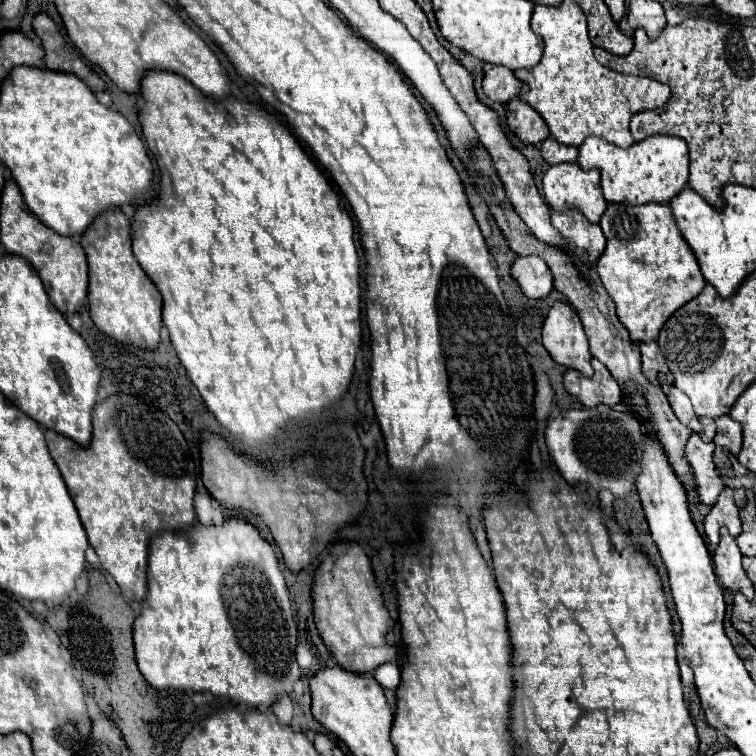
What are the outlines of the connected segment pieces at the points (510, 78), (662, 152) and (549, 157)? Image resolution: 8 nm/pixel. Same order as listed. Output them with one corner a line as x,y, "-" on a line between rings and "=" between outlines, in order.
489,66
483,78
483,90
495,102
509,102
521,92
521,80
505,66
=
655,134
647,140
635,142
629,148
619,148
603,138
589,136
579,146
577,164
583,170
597,168
601,172
601,188
607,202
623,204
643,204
661,202
667,204
677,196
689,178
689,148
683,138
=
547,138
541,142
541,156
549,162
549,164
559,164
559,162
575,162
577,158
577,148
575,146
567,146
567,144
559,144
553,138

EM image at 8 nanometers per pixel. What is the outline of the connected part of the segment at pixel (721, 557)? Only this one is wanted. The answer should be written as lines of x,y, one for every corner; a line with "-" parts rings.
723,528
721,530
721,542
713,554
715,574
727,590
741,592
741,594
745,594
747,600
753,600
753,582
745,574
741,560
743,560
743,556
739,552
735,538
731,538
729,532

